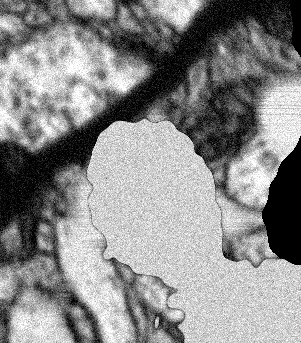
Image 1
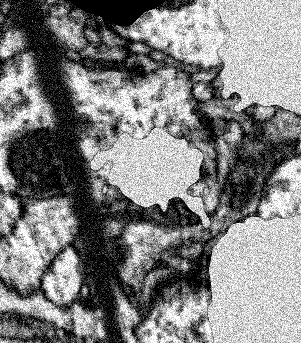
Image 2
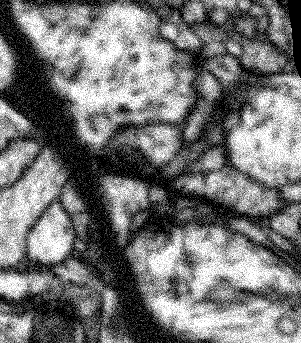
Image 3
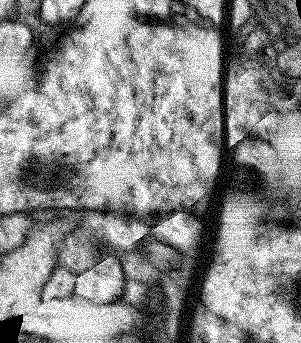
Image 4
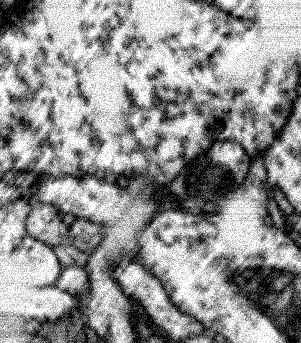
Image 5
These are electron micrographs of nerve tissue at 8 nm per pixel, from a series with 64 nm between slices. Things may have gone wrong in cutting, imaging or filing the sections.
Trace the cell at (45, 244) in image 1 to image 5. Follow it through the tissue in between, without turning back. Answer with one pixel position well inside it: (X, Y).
(87, 236)

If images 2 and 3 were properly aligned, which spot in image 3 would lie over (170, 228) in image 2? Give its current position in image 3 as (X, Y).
(131, 172)

